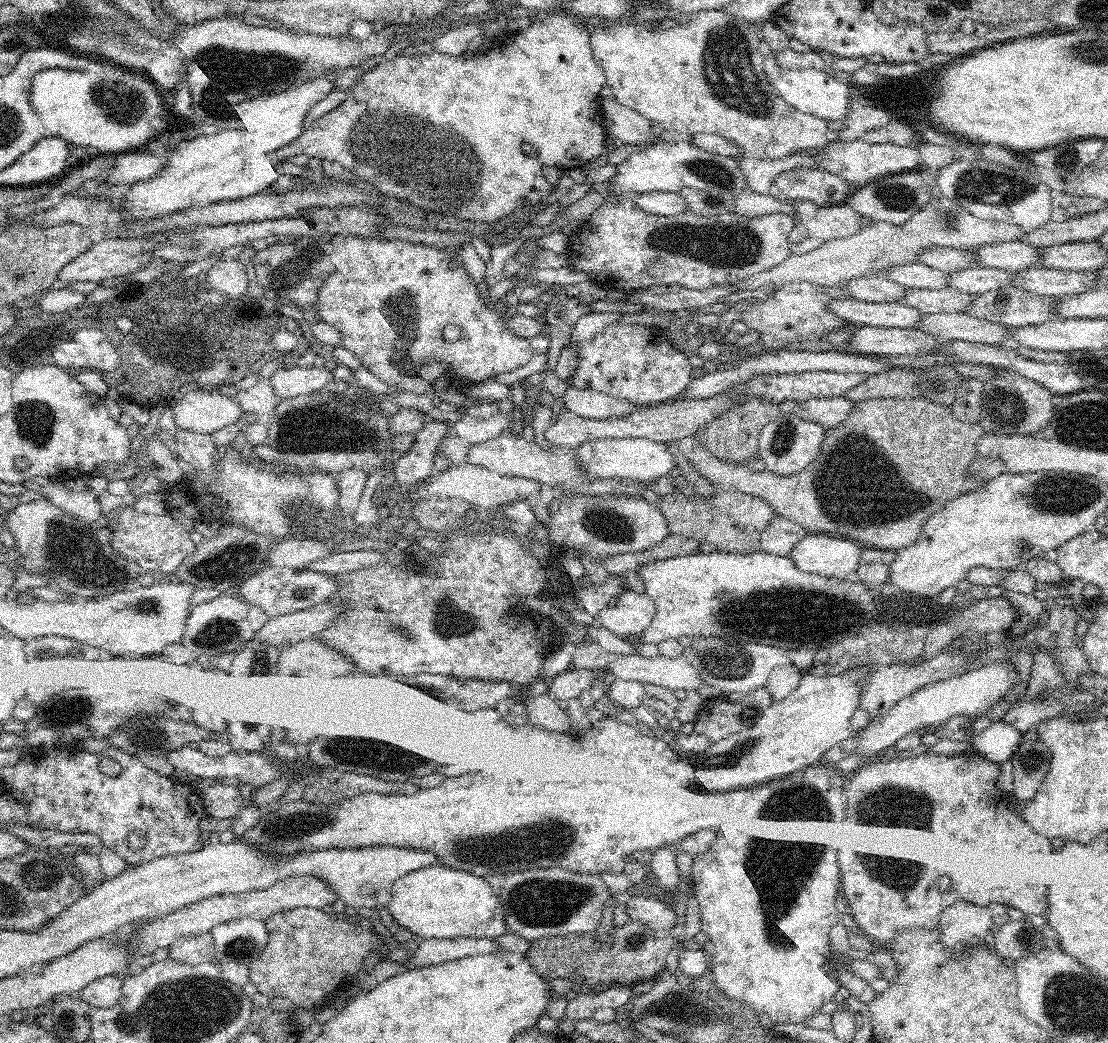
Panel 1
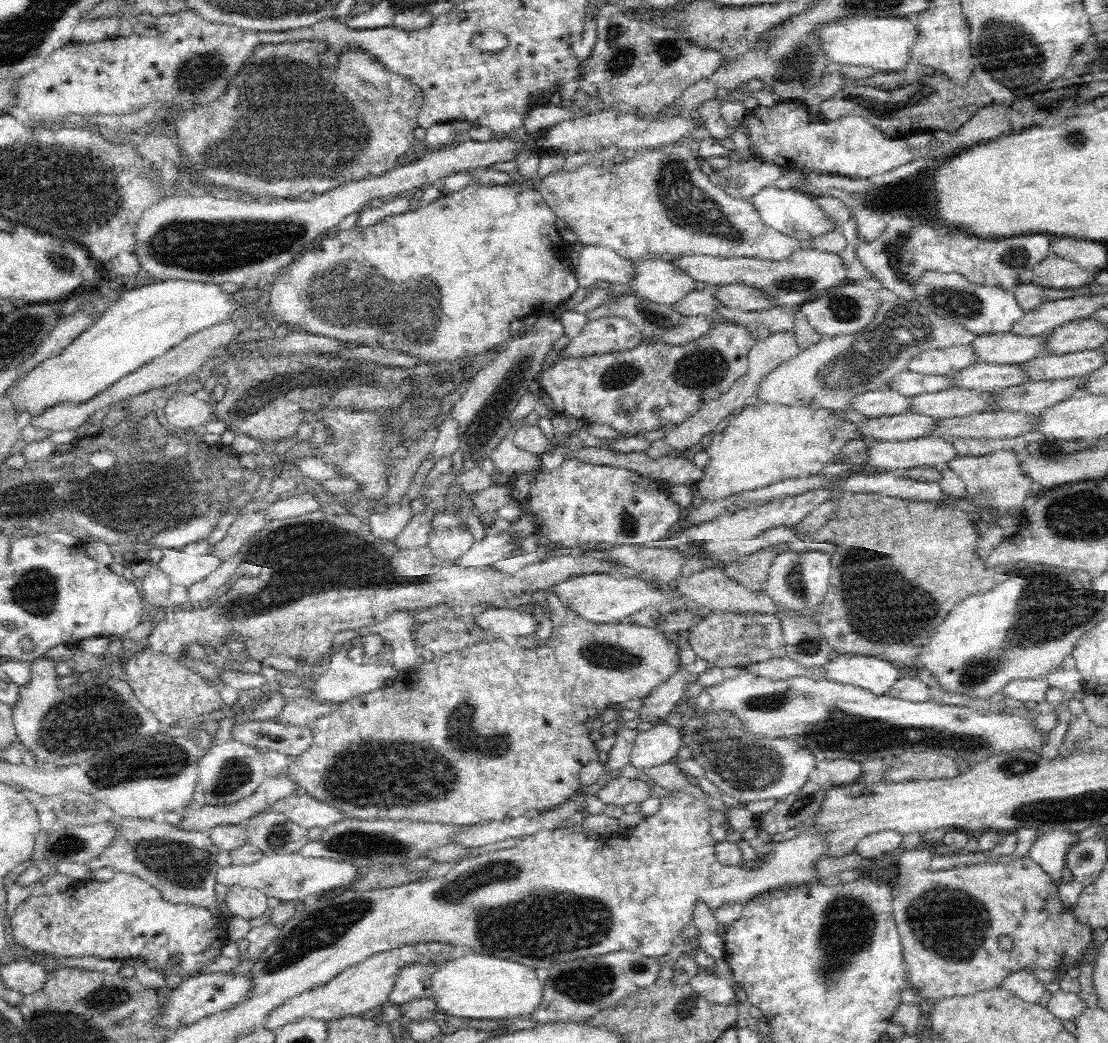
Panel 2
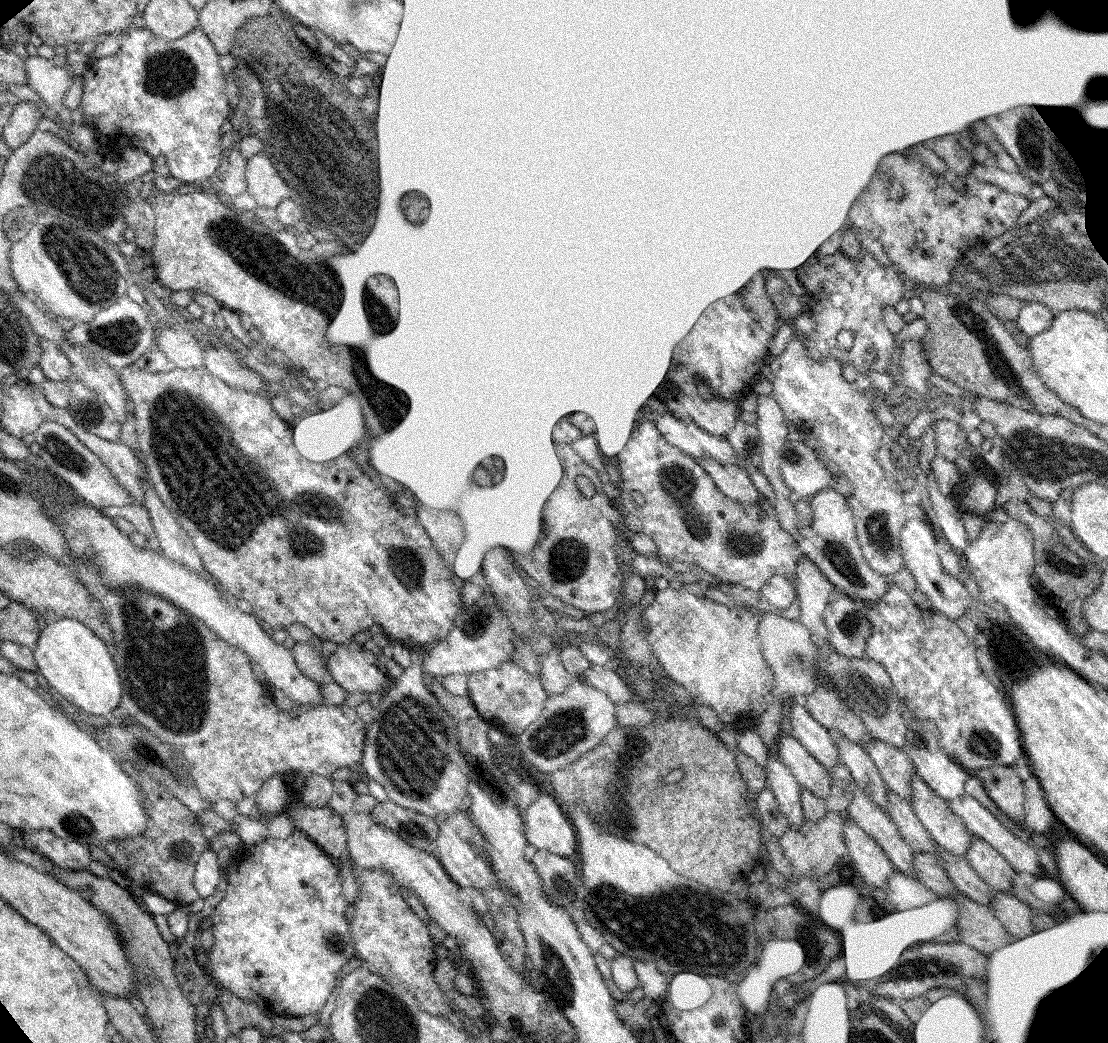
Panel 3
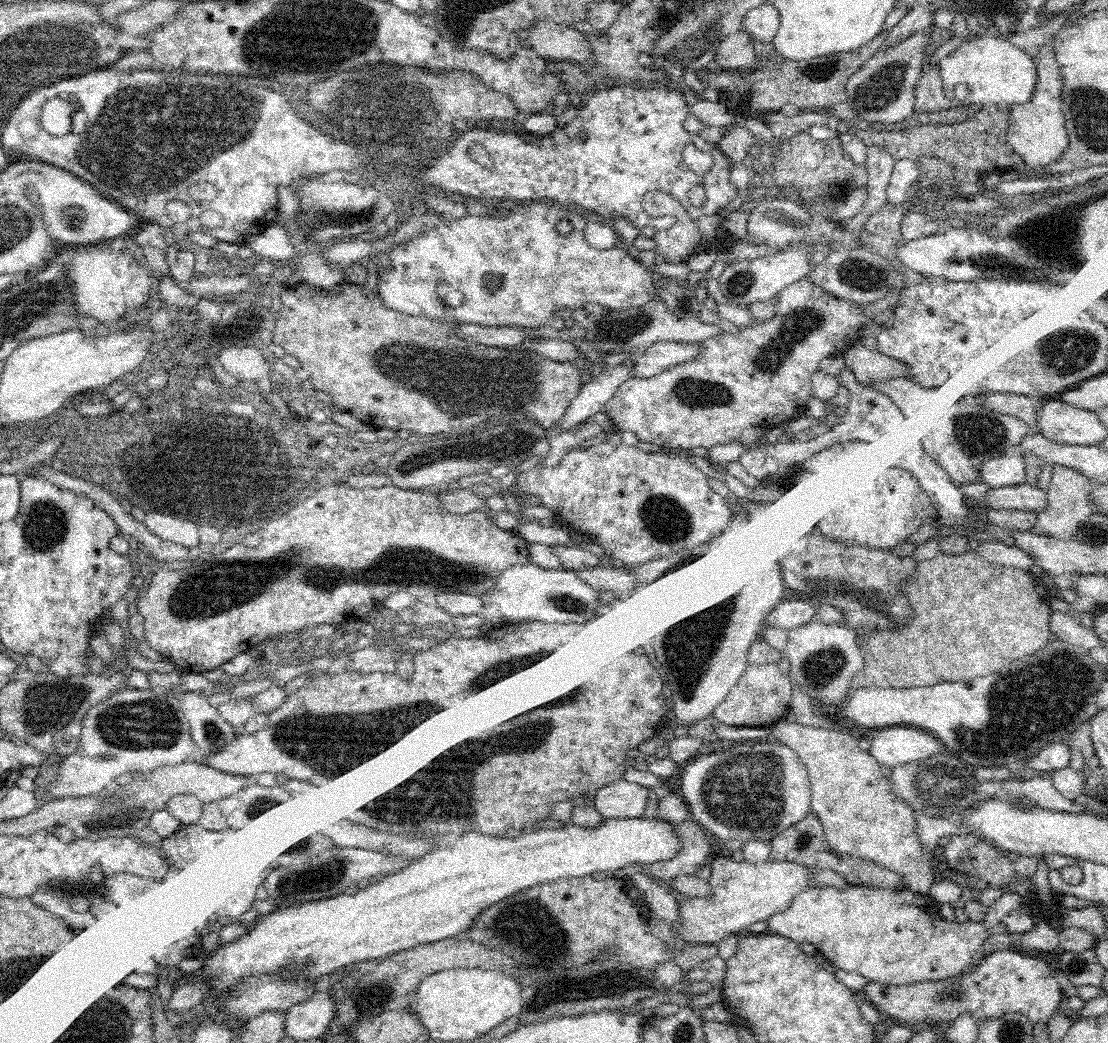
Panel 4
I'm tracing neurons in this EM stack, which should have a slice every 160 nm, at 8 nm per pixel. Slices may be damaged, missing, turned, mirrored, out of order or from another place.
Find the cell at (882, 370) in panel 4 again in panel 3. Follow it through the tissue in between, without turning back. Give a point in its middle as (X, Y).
(843, 617)

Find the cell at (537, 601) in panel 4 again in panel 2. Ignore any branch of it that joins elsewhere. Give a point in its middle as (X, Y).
(600, 598)

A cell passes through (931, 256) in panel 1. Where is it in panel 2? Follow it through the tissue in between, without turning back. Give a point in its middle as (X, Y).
(941, 362)

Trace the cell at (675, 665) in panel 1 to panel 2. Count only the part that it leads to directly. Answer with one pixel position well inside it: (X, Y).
(622, 791)

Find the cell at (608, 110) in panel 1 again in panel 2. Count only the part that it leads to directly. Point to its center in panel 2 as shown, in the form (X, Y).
(593, 264)

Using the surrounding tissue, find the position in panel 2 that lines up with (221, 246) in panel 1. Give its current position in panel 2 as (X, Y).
(170, 388)

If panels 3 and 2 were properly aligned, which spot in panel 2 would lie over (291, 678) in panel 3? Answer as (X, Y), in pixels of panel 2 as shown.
(611, 815)

